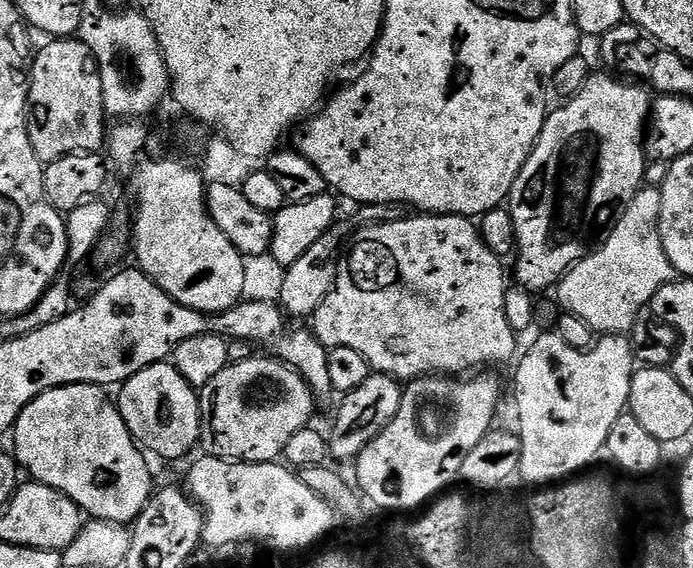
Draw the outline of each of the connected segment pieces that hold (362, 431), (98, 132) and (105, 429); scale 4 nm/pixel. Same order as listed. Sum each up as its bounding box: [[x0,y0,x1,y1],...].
[[328,374,404,461],[28,38,106,166],[12,384,154,525]]

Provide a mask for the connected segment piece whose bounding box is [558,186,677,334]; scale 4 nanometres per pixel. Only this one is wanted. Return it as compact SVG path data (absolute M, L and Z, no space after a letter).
M645 186L630 202L618 226L596 251L573 264L558 285L560 300L567 311L586 322L598 334L631 333L638 314L651 305L662 286L672 283L675 266L666 258L660 241L662 194L659 187Z

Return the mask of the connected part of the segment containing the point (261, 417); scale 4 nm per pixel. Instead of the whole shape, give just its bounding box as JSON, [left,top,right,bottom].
[198,354,318,464]

